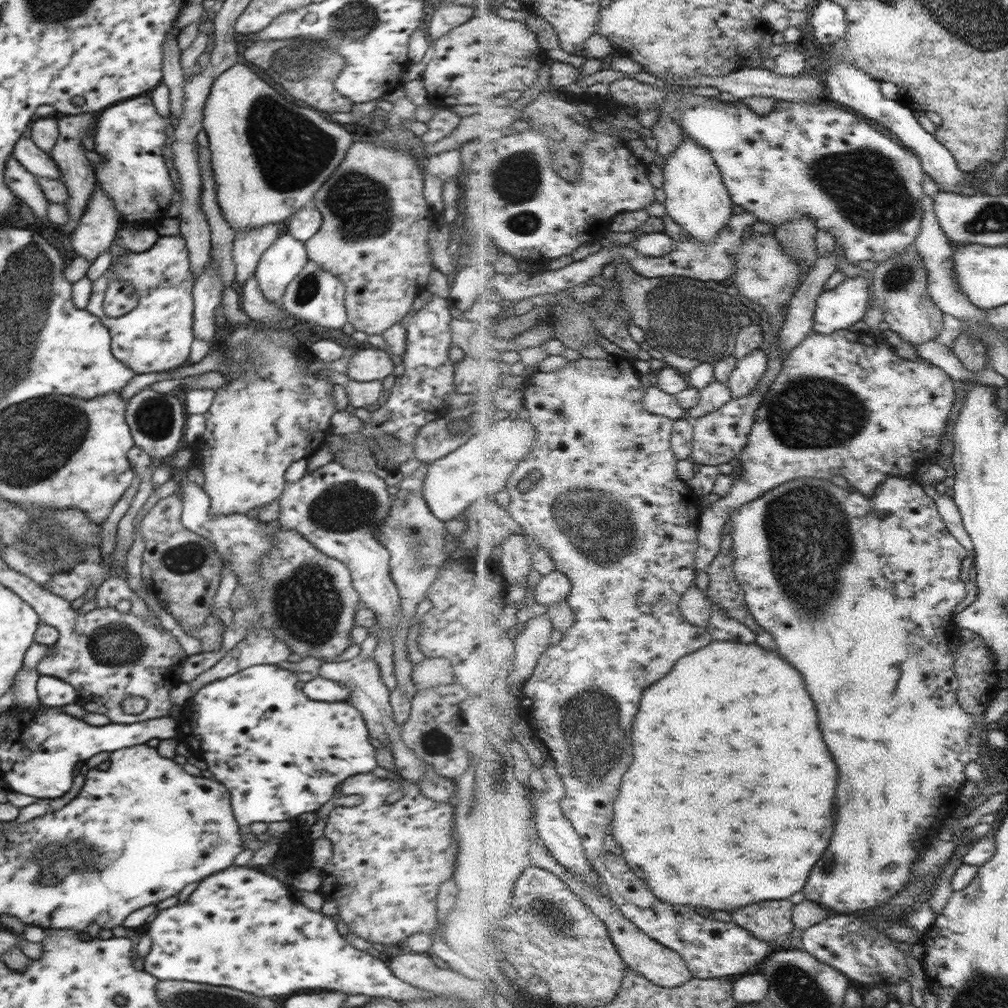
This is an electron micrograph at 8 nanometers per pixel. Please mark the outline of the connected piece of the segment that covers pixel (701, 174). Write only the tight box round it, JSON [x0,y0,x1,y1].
[664,137,735,247]

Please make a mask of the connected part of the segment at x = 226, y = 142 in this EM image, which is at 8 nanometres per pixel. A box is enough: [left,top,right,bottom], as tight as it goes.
[202,63,354,233]

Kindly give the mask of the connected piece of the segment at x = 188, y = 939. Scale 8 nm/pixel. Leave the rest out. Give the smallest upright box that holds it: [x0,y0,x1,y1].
[143,865,440,1002]

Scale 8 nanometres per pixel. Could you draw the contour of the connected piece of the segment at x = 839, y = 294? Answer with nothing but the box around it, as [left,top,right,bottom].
[816,276,870,334]

